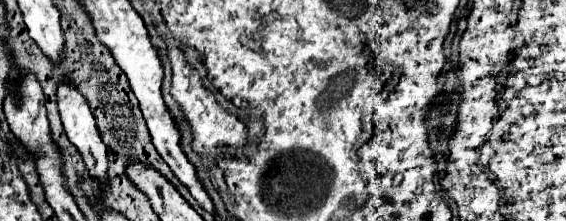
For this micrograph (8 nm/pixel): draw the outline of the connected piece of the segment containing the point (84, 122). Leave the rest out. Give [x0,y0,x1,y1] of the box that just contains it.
[57,80,107,188]

